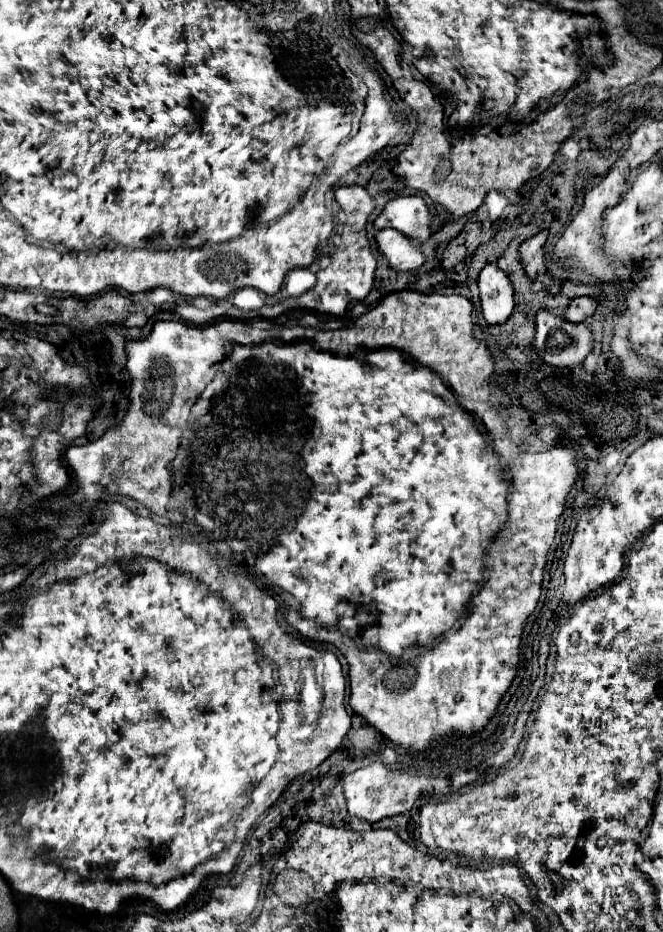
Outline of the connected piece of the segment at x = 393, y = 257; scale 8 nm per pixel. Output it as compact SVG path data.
M381 229L375 235L379 251L387 257L389 267L397 271L411 271L425 263L419 247L411 243L403 233L397 233L395 229Z

